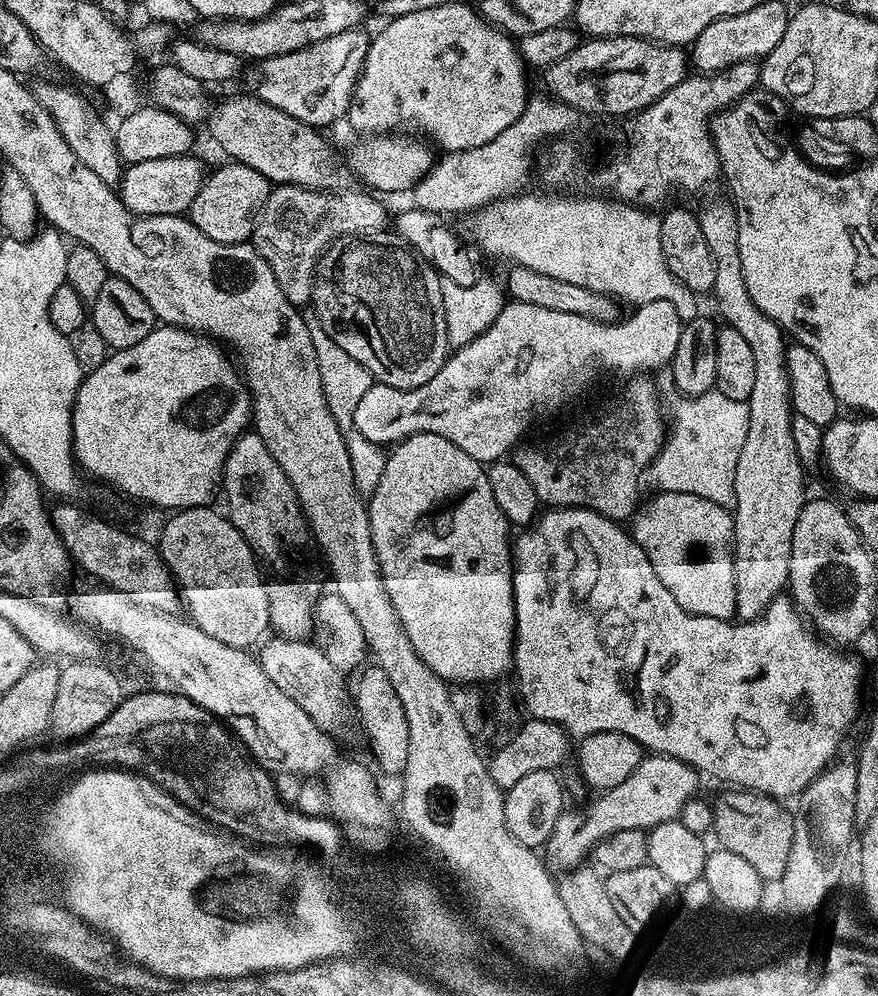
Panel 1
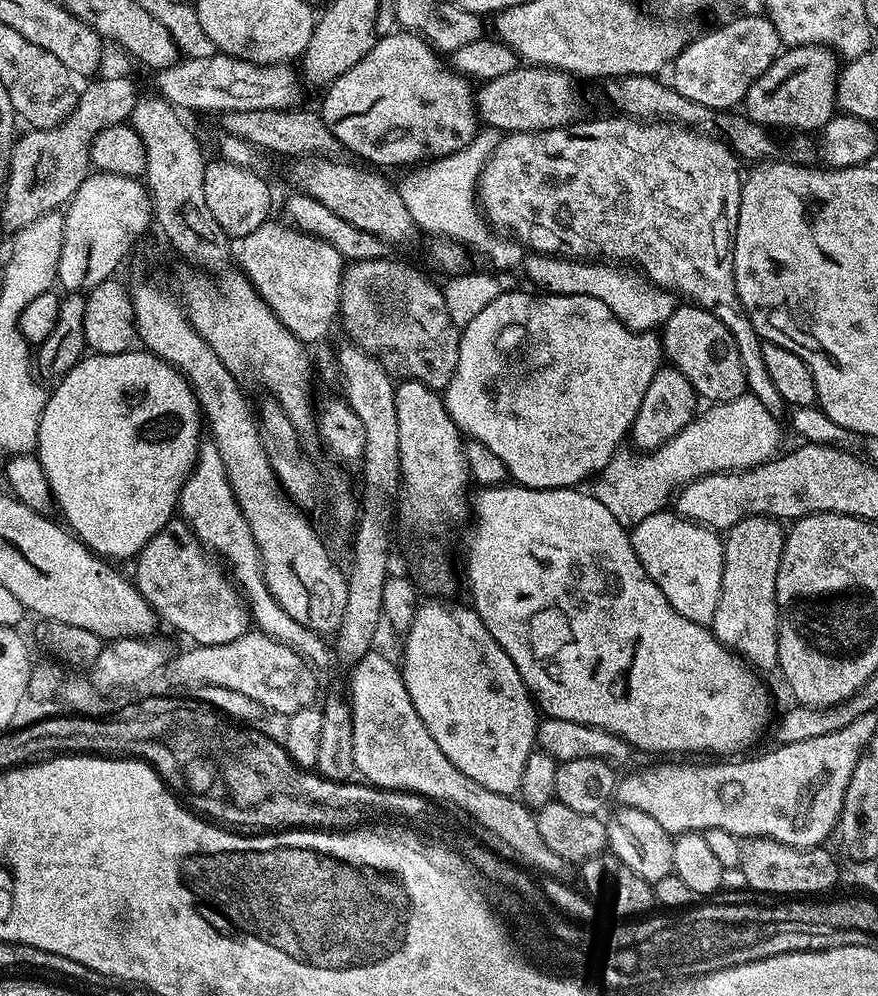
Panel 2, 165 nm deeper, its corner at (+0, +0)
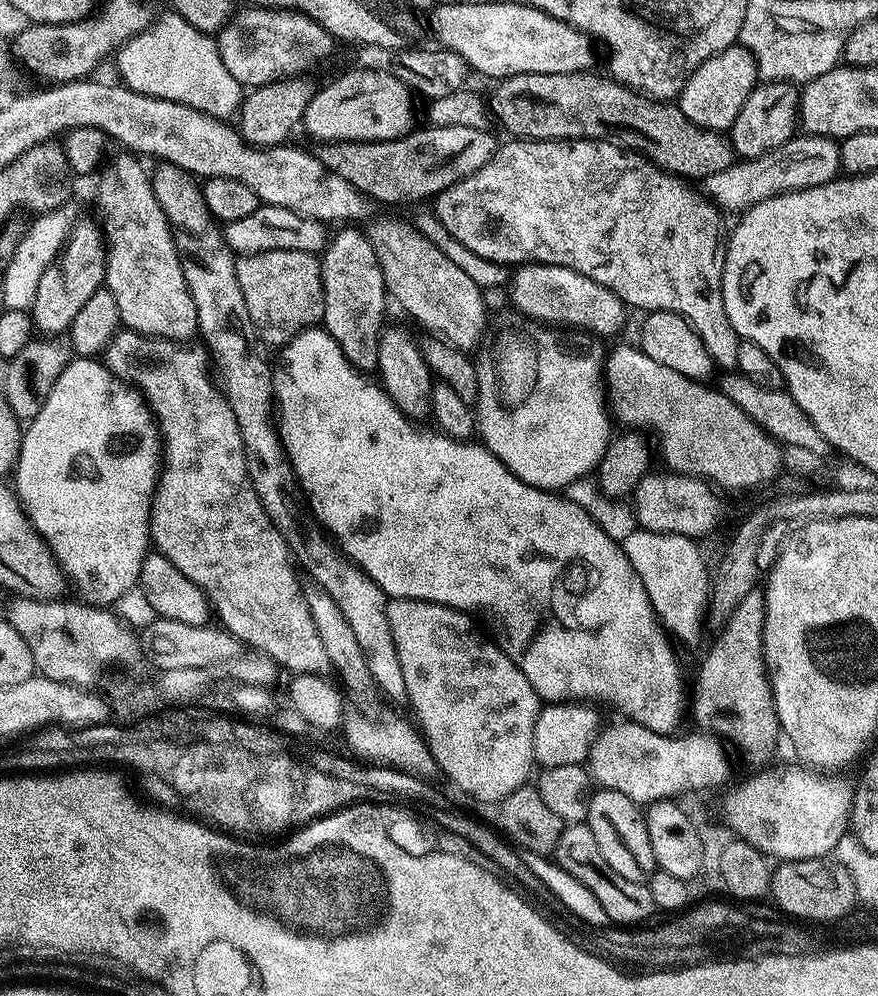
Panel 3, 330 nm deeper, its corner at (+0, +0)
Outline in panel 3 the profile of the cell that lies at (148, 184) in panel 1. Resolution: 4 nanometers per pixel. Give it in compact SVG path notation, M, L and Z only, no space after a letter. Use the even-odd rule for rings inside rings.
M77 219L73 223L59 256L42 274L42 282L38 282L38 294L34 294L30 311L32 323L39 331L40 328L44 331L41 333L62 334L71 329L72 319L78 310L86 306L86 301L98 289L105 287L104 271L108 265L106 237L101 225L95 219L92 220Z

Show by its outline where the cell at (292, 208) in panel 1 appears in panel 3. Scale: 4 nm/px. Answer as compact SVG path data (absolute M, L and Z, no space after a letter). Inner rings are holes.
M270 250L237 259L238 286L242 286L242 298L246 298L250 322L265 345L286 345L299 332L321 323L323 282L320 263L313 253L302 250Z

